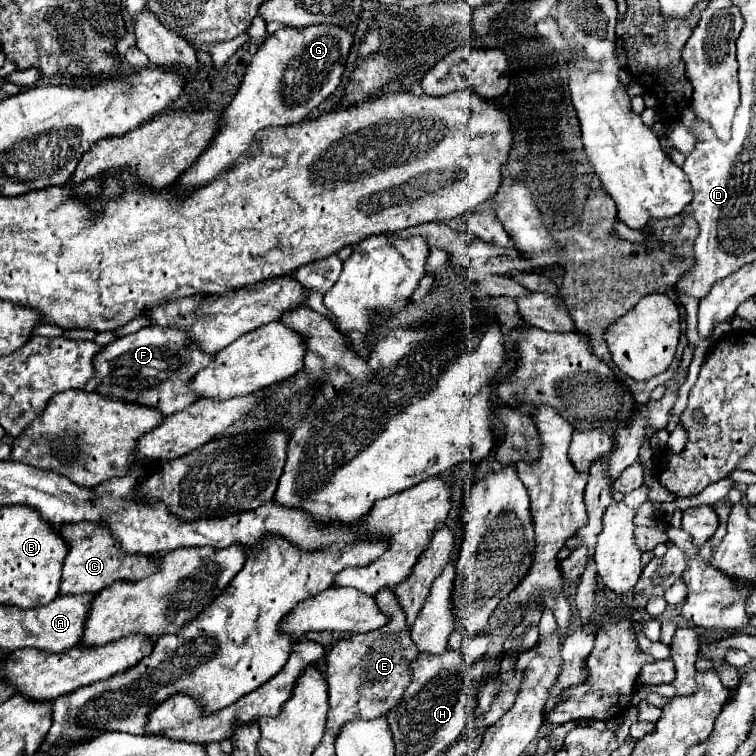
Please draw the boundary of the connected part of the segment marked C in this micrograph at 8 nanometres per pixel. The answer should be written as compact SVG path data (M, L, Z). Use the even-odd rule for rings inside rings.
M79 521L79 523L61 523L59 534L69 545L69 555L65 557L63 565L63 579L61 579L61 595L81 595L81 593L99 593L103 587L113 585L121 579L143 579L159 569L159 556L143 557L143 555L131 555L123 553L119 541L111 537L113 533L107 529L107 525L91 523L91 521Z

